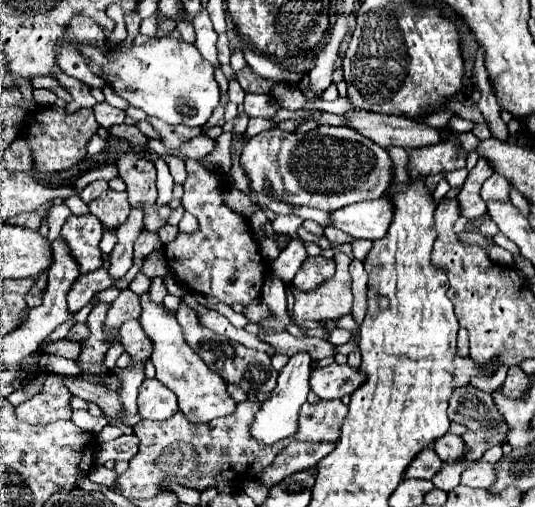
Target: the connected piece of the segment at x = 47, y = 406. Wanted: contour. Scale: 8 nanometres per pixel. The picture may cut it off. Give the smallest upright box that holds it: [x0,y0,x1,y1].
[16,374,72,424]

